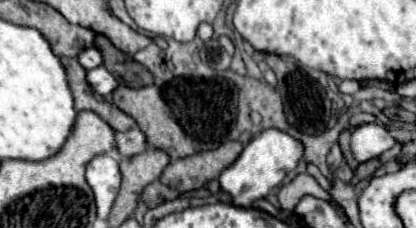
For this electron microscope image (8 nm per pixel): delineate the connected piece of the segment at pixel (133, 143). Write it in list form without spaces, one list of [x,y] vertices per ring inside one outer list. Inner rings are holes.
[[[131,128],[127,132],[115,132],[115,152],[119,156],[135,156],[147,148],[147,140],[139,128]]]

